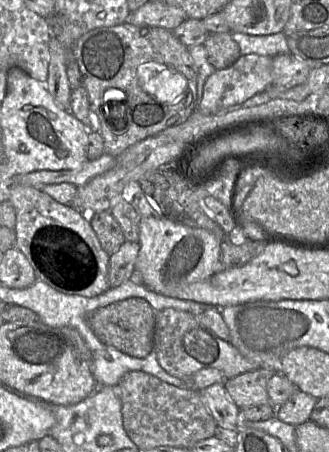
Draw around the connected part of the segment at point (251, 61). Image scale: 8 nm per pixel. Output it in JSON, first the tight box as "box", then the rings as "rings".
{"box":[197,54,272,114],"rings":[[[242,54],[231,66],[216,69],[204,83],[203,95],[197,110],[202,114],[215,114],[265,91],[272,83],[272,58],[257,54]]]}

